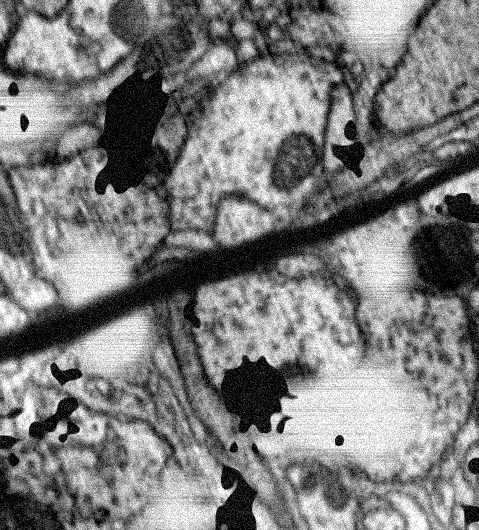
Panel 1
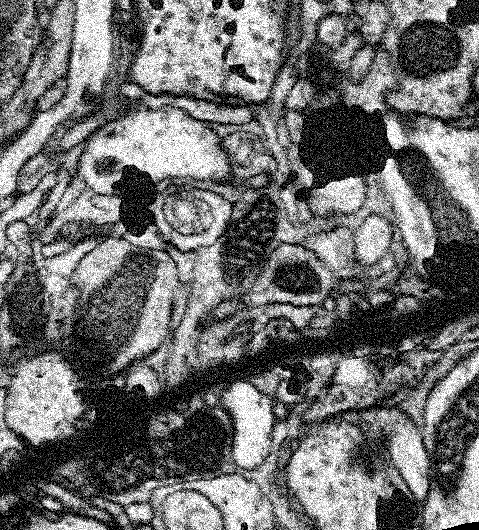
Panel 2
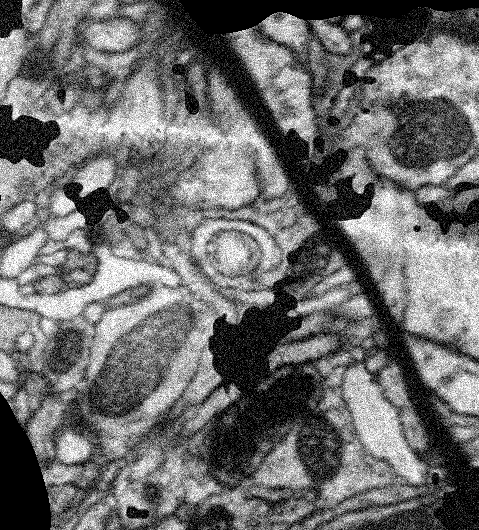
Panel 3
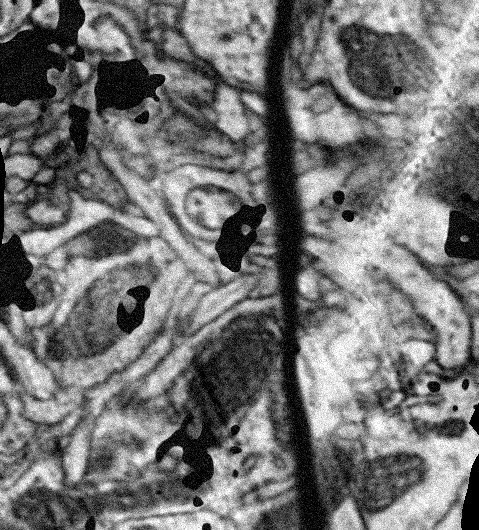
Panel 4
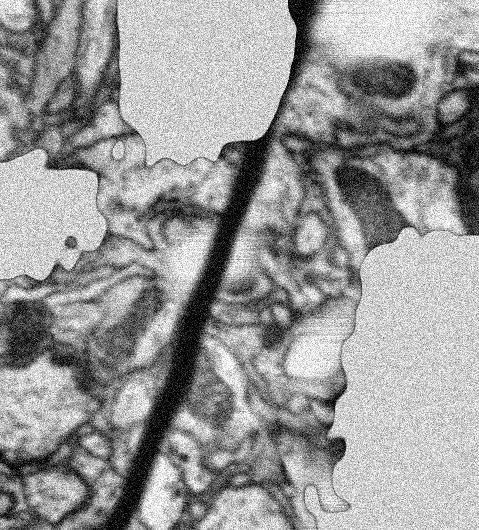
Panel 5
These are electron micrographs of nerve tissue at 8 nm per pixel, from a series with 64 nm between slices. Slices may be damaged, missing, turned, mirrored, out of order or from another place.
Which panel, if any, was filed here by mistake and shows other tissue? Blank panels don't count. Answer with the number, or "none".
1

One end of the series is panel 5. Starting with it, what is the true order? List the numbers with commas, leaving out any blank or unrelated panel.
5, 2, 3, 4

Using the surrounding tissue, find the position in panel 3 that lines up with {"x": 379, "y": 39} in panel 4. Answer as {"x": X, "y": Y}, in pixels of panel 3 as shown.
{"x": 415, "y": 108}

